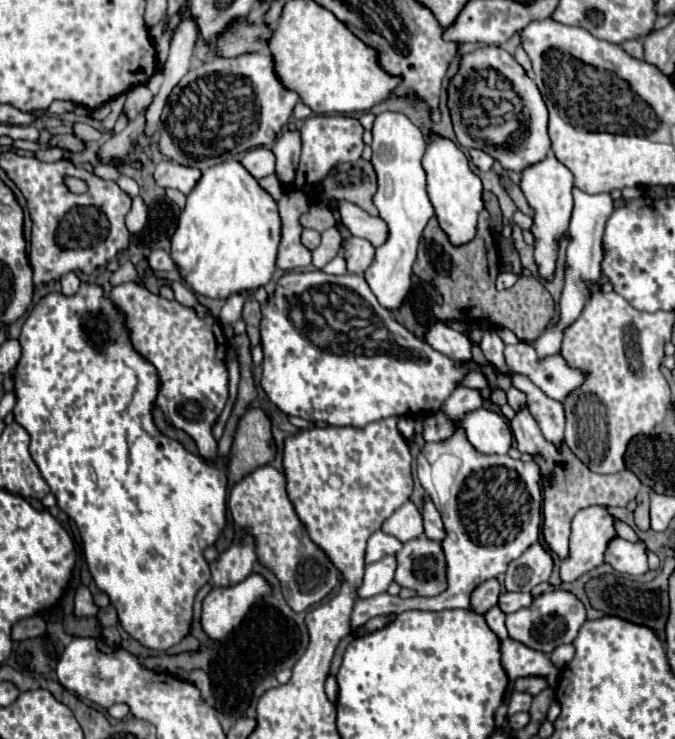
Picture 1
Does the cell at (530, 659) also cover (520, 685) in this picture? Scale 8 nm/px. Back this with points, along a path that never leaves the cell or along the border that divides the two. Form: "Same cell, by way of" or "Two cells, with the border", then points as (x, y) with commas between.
Two cells, with the border (514, 680), (519, 679), (519, 677), (528, 677), (529, 675), (540, 675), (547, 678), (548, 686)

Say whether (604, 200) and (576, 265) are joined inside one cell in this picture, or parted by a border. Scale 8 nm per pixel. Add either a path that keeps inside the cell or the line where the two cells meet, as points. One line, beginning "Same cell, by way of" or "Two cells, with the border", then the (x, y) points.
Same cell, by way of (584, 237)

